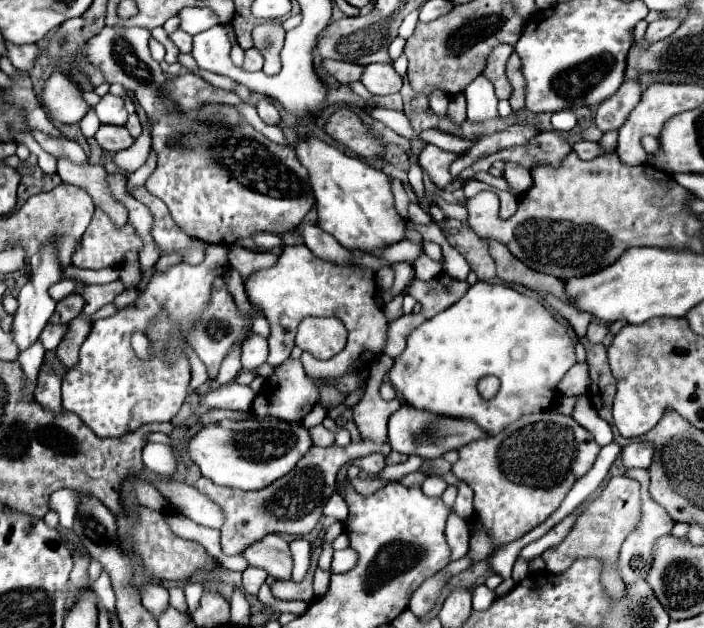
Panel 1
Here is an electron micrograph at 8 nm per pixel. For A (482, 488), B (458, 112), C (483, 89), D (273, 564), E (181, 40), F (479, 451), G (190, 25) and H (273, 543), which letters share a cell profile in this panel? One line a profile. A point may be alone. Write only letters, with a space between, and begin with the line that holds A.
A F
B
C
D H
E
G

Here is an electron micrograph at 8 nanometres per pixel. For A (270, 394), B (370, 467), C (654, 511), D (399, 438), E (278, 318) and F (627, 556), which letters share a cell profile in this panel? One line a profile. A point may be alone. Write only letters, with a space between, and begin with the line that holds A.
A
B
C F
D
E

